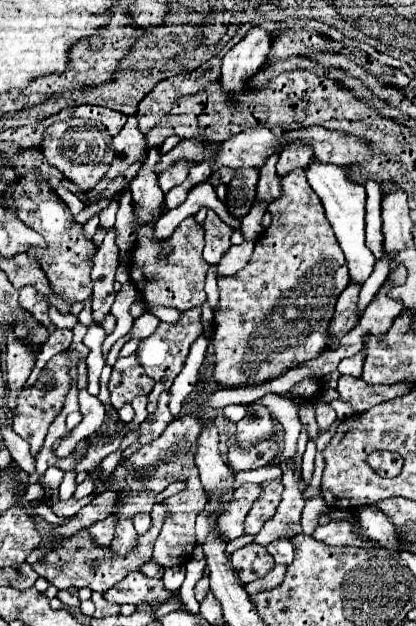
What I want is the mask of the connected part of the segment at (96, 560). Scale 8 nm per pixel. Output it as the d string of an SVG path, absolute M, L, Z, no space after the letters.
M164 503L154 505L152 507L152 527L146 533L138 535L134 551L130 551L126 555L118 555L118 553L114 553L110 549L100 547L88 531L80 531L80 533L68 537L60 547L54 547L40 561L36 561L32 565L32 569L40 577L44 577L48 583L52 583L56 589L68 589L68 587L82 589L82 587L90 587L92 591L104 593L104 591L112 589L118 581L122 581L128 573L140 571L140 567L152 559L152 547L154 547L154 541L156 541L156 537L160 533L160 527L162 527L164 519L166 519L166 505Z

